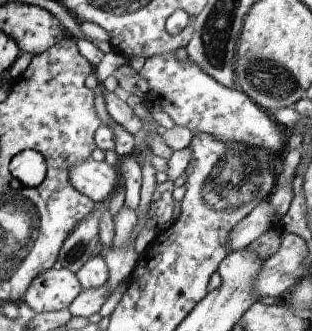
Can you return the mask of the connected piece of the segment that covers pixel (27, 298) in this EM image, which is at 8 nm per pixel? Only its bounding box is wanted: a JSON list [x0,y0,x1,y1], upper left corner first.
[21,266,82,314]

